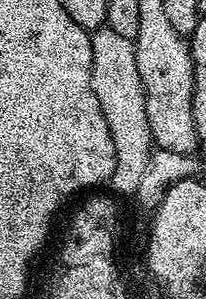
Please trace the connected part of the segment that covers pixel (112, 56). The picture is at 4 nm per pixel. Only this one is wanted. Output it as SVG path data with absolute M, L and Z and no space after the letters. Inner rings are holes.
M100 28L91 39L91 97L98 107L106 136L114 150L114 170L109 179L119 194L134 195L142 172L153 150L150 128L146 122L143 89L137 76L135 48L132 39L122 38L117 31Z

